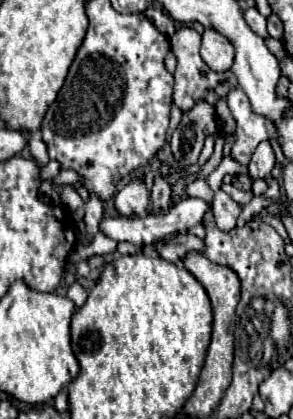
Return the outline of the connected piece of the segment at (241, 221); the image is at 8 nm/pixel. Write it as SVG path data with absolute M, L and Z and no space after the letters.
M263 194L254 196L247 205L243 206L236 226L244 226L246 222L251 220L251 217L259 213L262 208L268 206L271 202L272 200L266 198Z

